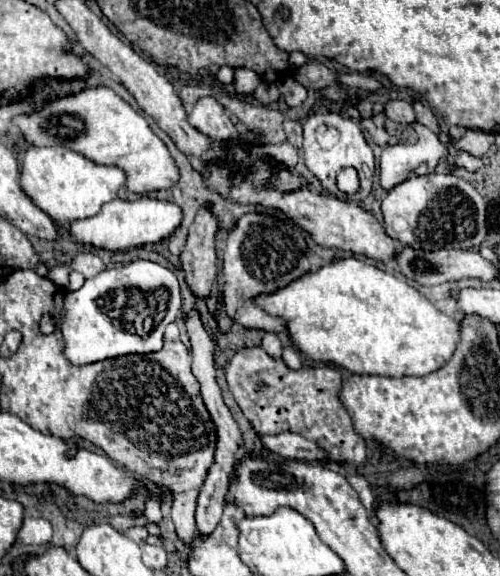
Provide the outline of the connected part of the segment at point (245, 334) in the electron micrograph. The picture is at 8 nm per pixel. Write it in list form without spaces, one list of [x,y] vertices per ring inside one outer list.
[[[213,320],[207,322],[207,332],[215,342],[215,364],[219,368],[225,368],[227,362],[233,358],[235,352],[247,348],[247,346],[259,346],[263,338],[263,330],[249,330],[241,324],[233,324],[227,334],[223,334]]]

